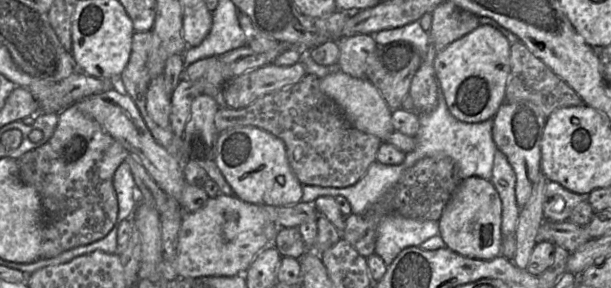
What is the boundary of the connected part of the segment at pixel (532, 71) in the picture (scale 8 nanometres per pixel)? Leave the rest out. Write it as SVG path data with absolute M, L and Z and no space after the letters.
M517 41L512 43L510 48L510 74L506 85L504 102L522 100L535 104L545 117L549 117L557 108L584 104L570 86L554 74L523 42Z

